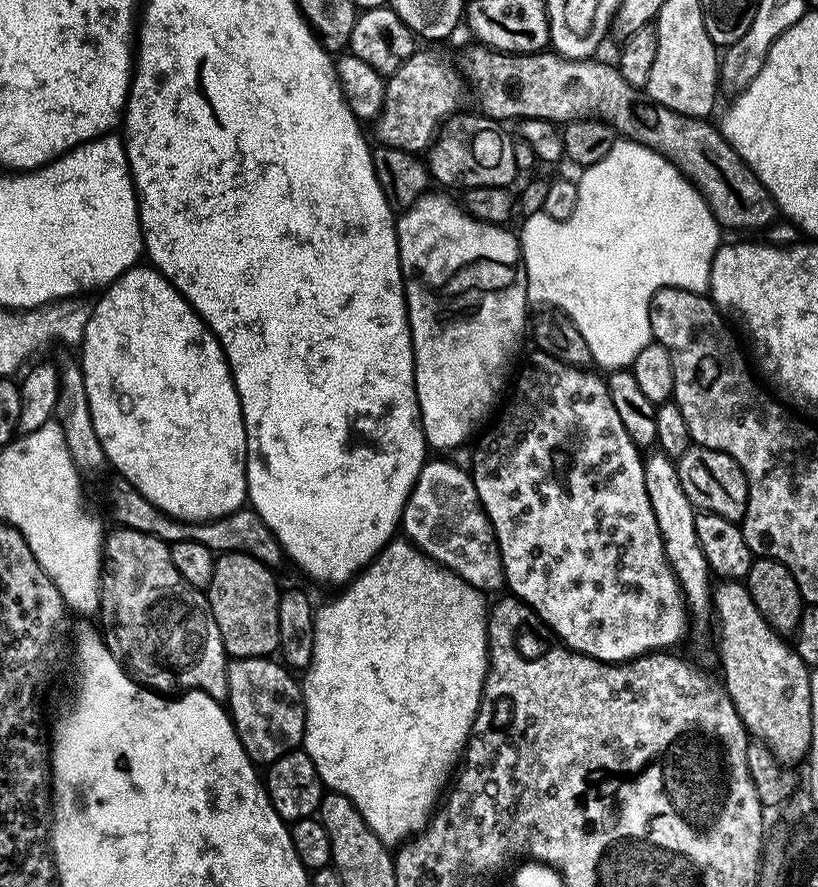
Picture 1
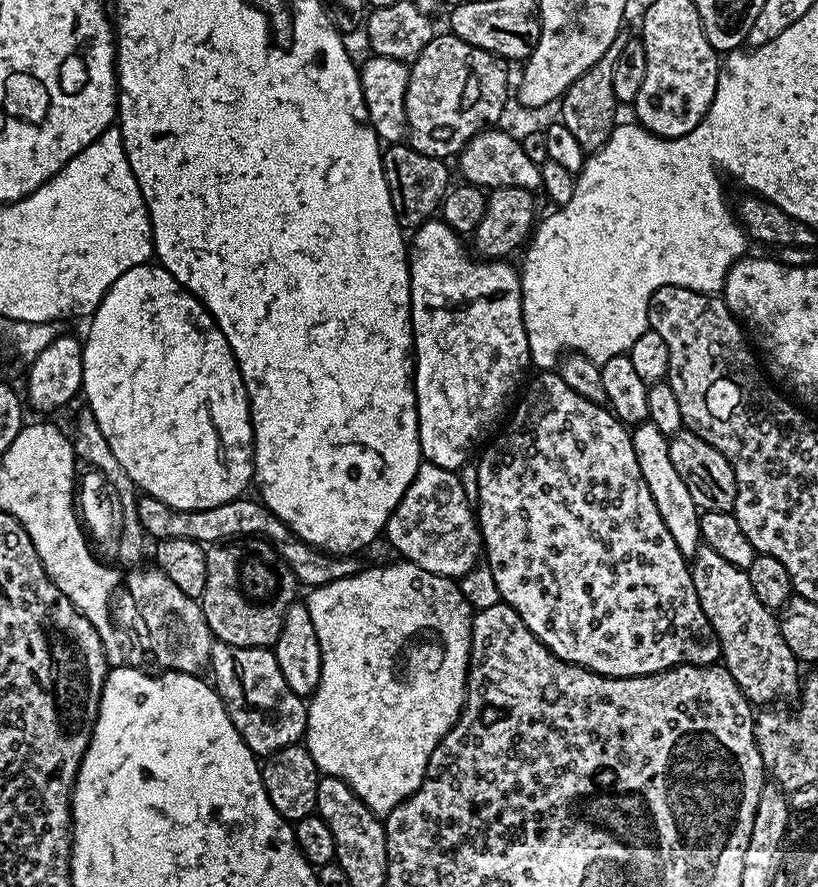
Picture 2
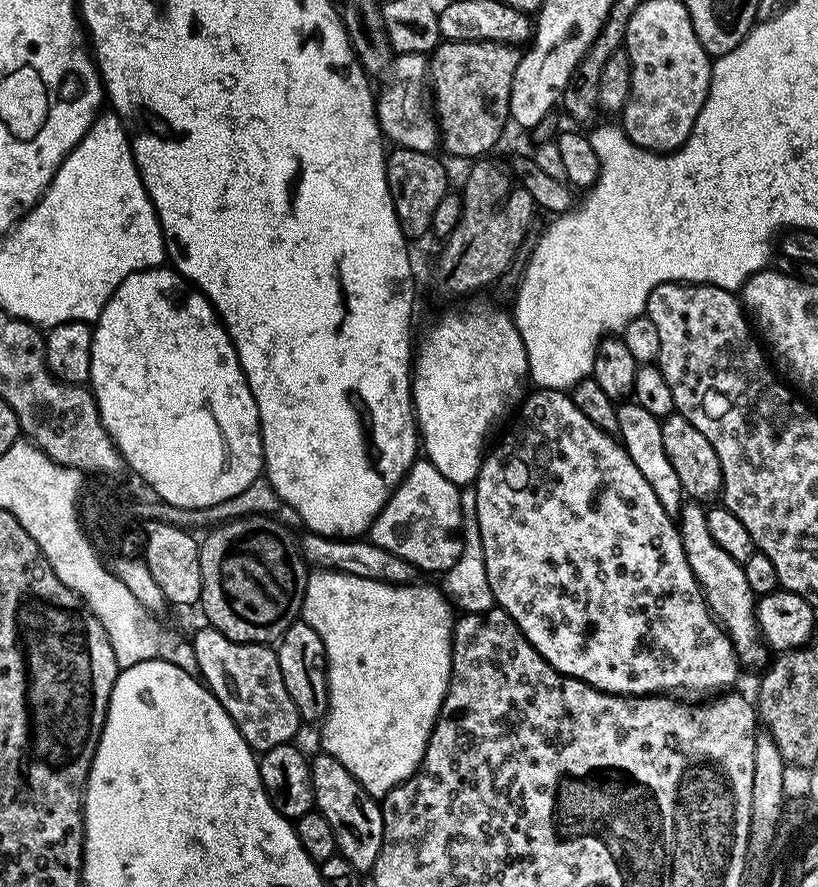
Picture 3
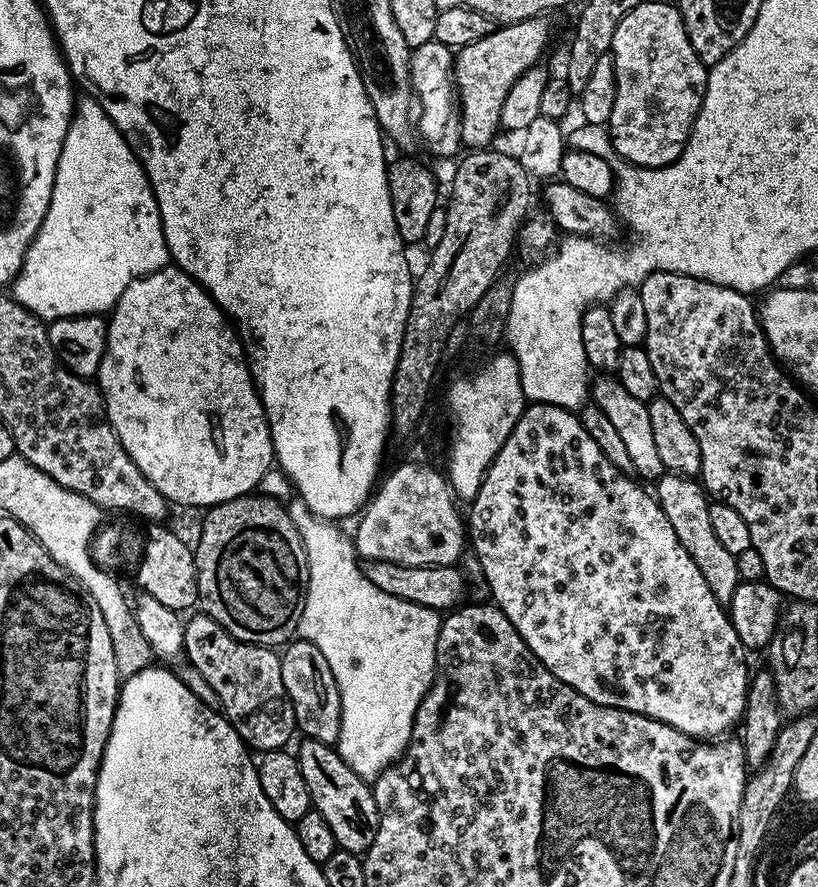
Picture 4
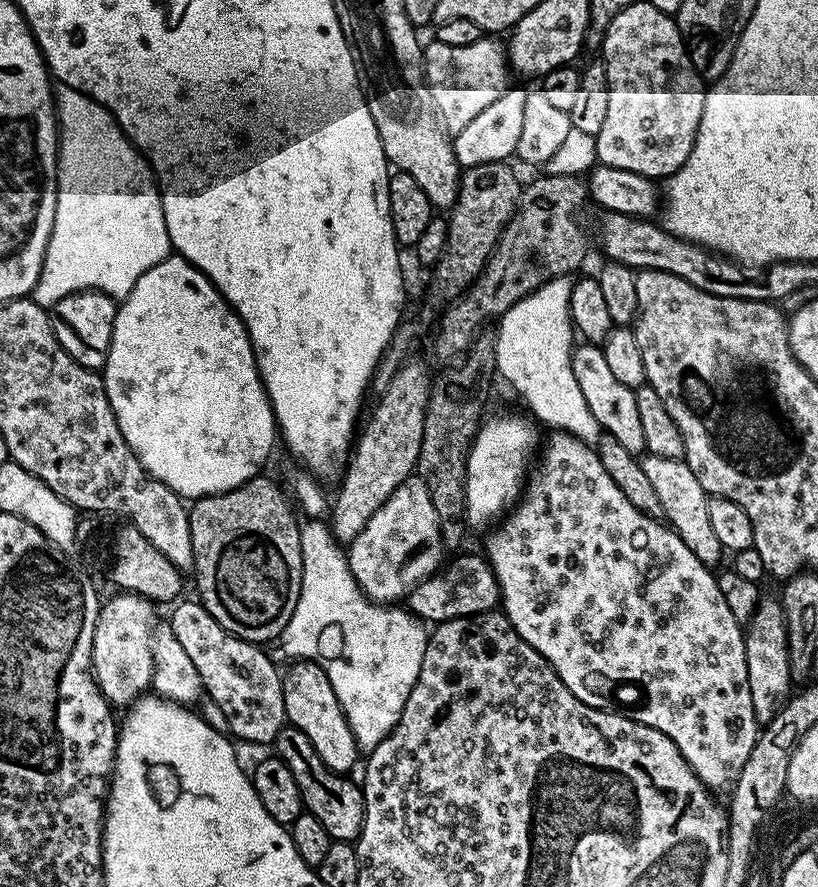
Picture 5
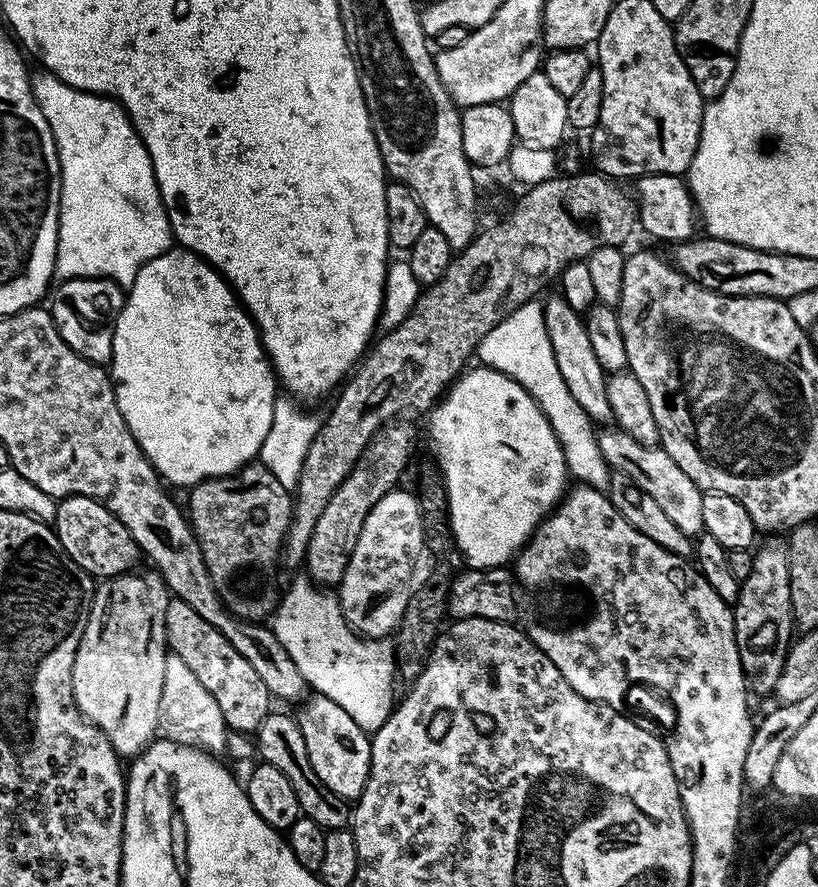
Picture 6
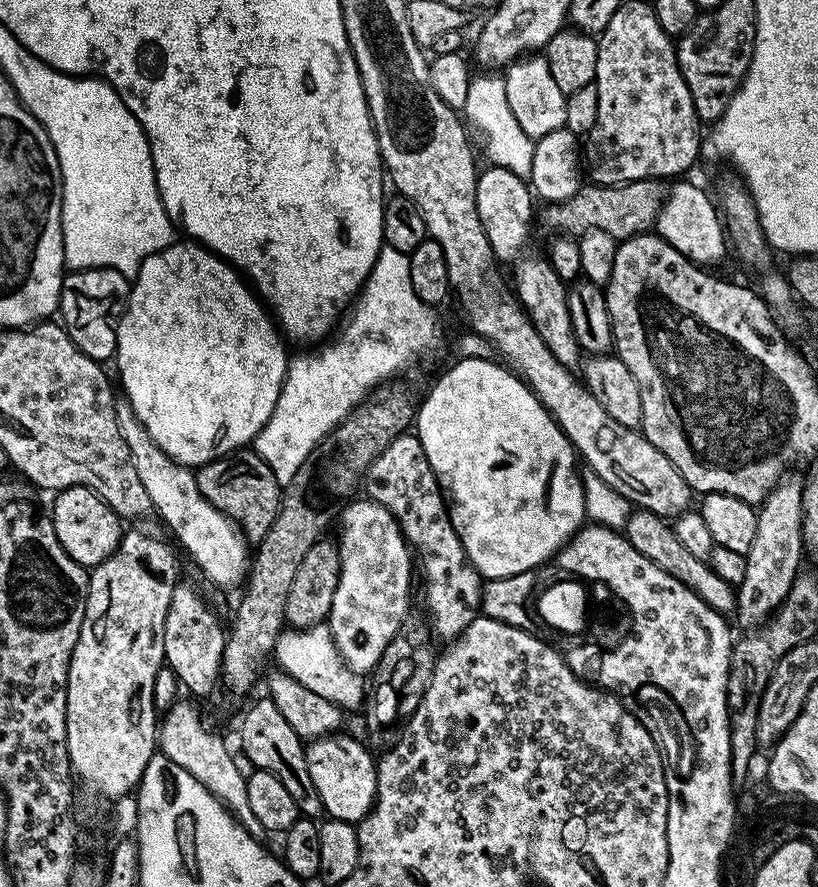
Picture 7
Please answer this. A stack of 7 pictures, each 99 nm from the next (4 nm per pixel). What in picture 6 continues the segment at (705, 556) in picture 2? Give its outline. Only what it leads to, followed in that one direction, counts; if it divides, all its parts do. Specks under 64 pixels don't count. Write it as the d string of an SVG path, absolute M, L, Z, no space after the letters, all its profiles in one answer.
M615 426L599 433L598 441L600 443L600 457L608 463L609 469L625 472L630 477L632 483L637 484L642 490L646 490L646 494L650 494L650 498L654 498L654 502L658 502L658 507L670 517L670 522L674 522L674 526L678 526L678 530L682 530L682 534L686 534L690 538L695 538L704 532L704 523L702 522L702 498L704 493L700 491L700 487L694 482L690 482L690 478L678 466L678 462L674 462L674 458L670 458L670 454L666 454L664 449L657 446L642 446L642 442L634 442L634 438L630 438L630 434L621 432Z

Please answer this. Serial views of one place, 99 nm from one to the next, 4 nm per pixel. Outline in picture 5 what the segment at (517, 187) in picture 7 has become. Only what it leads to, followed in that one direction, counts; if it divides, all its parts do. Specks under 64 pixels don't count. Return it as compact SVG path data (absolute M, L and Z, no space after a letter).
M587 342L577 343L572 350L572 373L574 382L578 384L578 390L582 390L582 398L586 398L586 406L590 406L590 414L594 414L601 429L607 435L618 438L618 442L622 442L626 450L634 454L643 453L645 447L642 438L642 422L638 418L635 391L622 386L622 382L614 378L614 373L606 363L603 347Z

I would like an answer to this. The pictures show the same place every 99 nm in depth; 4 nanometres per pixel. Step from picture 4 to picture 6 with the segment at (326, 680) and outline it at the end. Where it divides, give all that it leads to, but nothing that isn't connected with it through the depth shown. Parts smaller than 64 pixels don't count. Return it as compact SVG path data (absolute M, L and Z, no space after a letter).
M312 694L299 705L300 712L295 713L296 725L302 730L302 742L306 742L306 758L310 758L310 766L314 766L314 774L334 790L342 799L349 802L359 797L360 791L366 786L366 778L370 774L370 754L372 742L369 733L362 730L330 698Z

